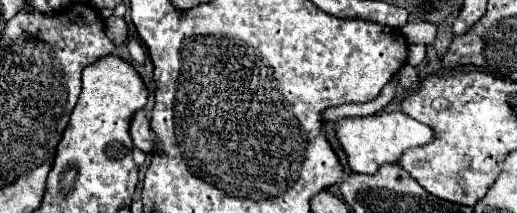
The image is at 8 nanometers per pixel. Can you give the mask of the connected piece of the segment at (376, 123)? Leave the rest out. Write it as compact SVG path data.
M403 111L391 113L377 113L371 117L353 117L353 119L339 119L337 121L337 137L349 157L349 167L355 173L375 173L381 165L399 163L405 149L427 145L435 139L433 129L427 125L411 119Z

